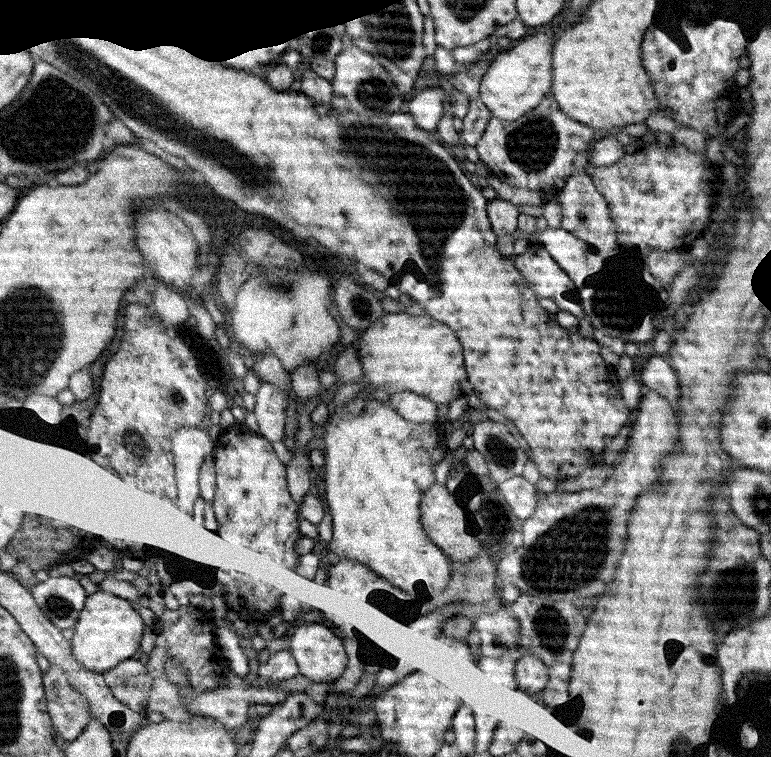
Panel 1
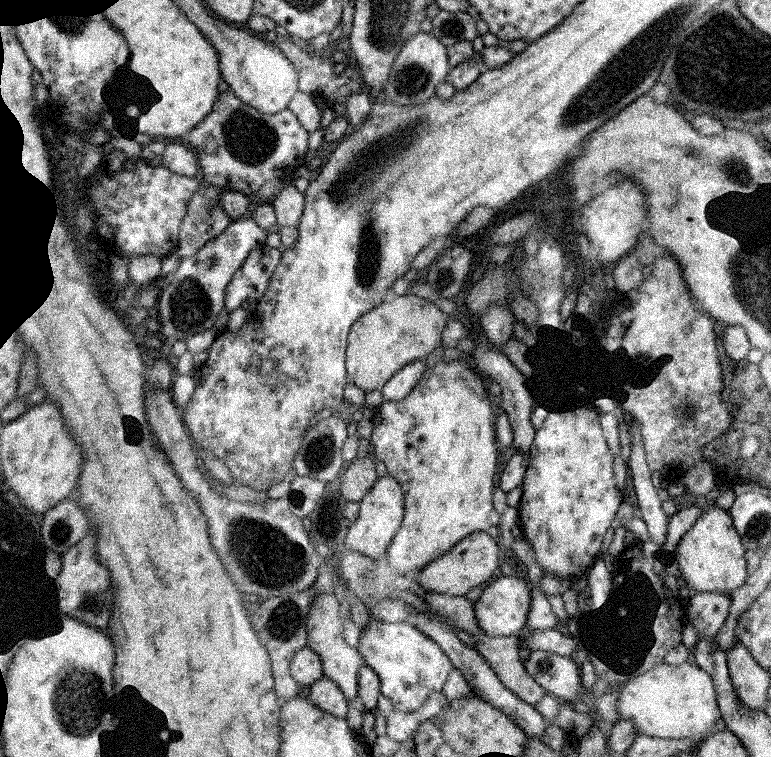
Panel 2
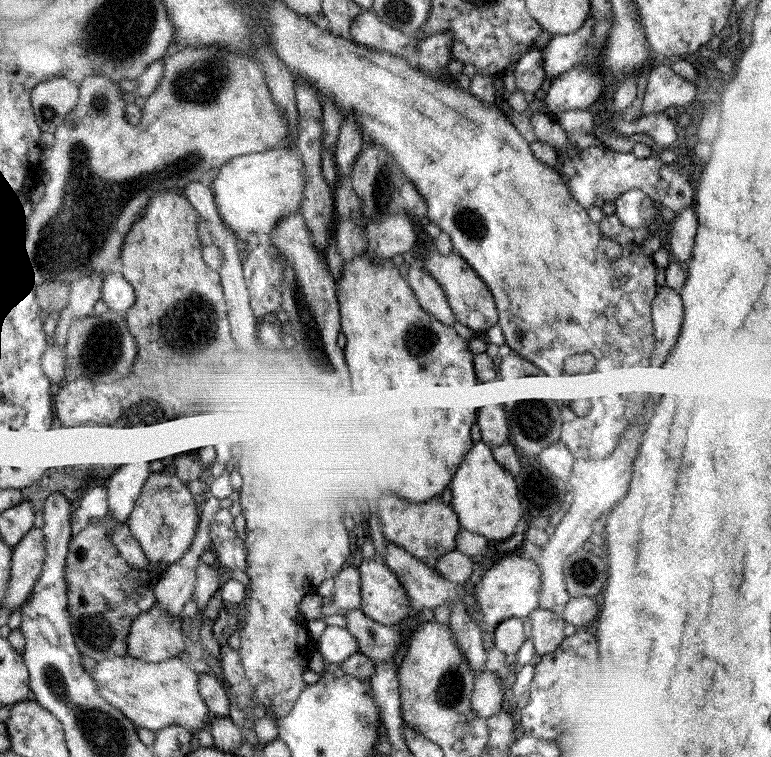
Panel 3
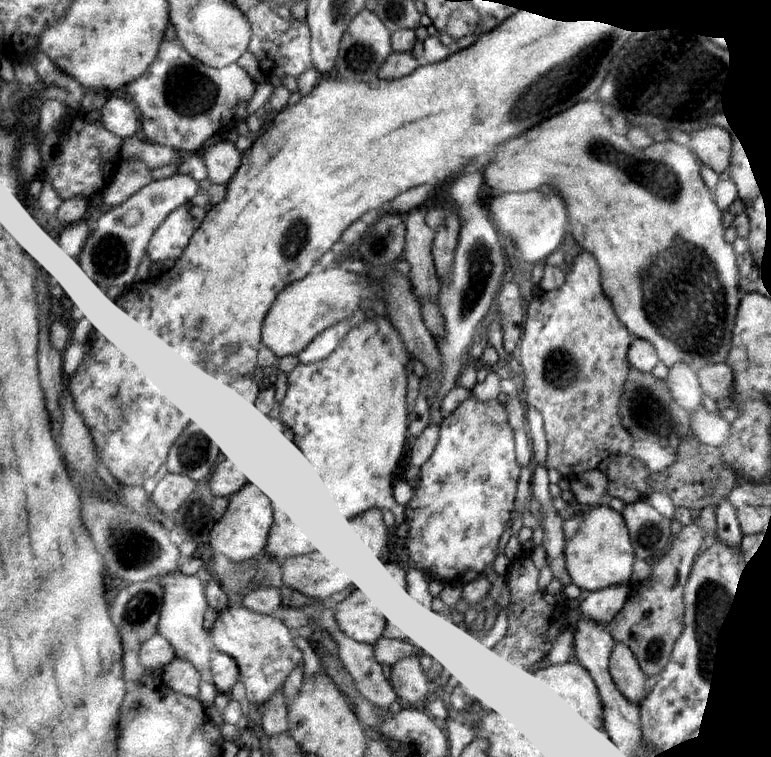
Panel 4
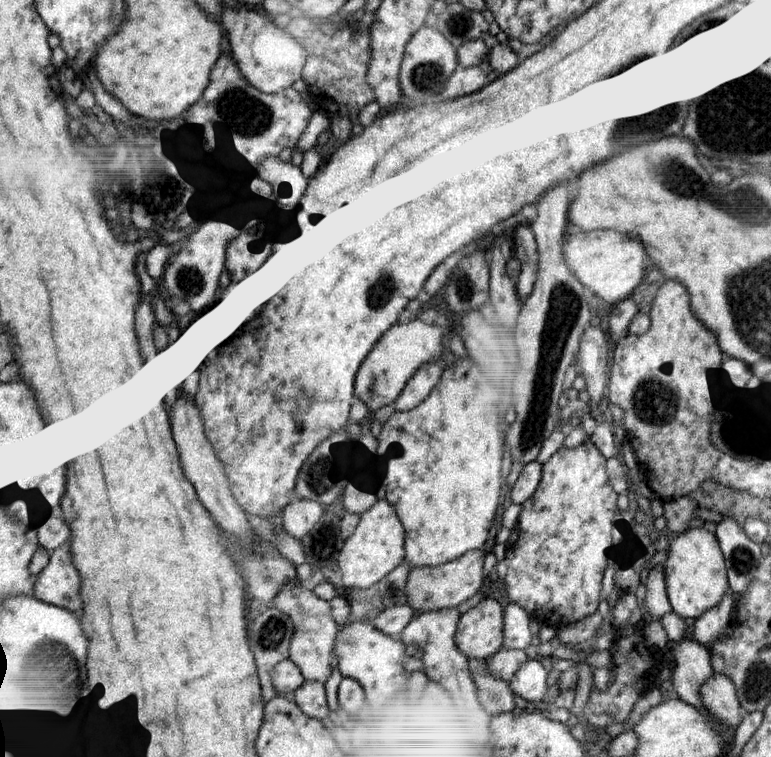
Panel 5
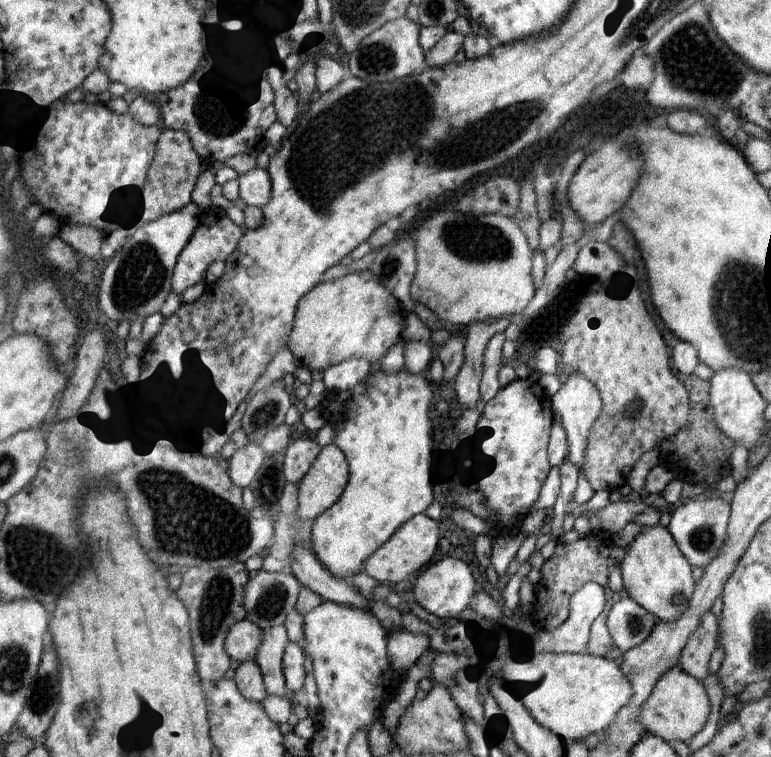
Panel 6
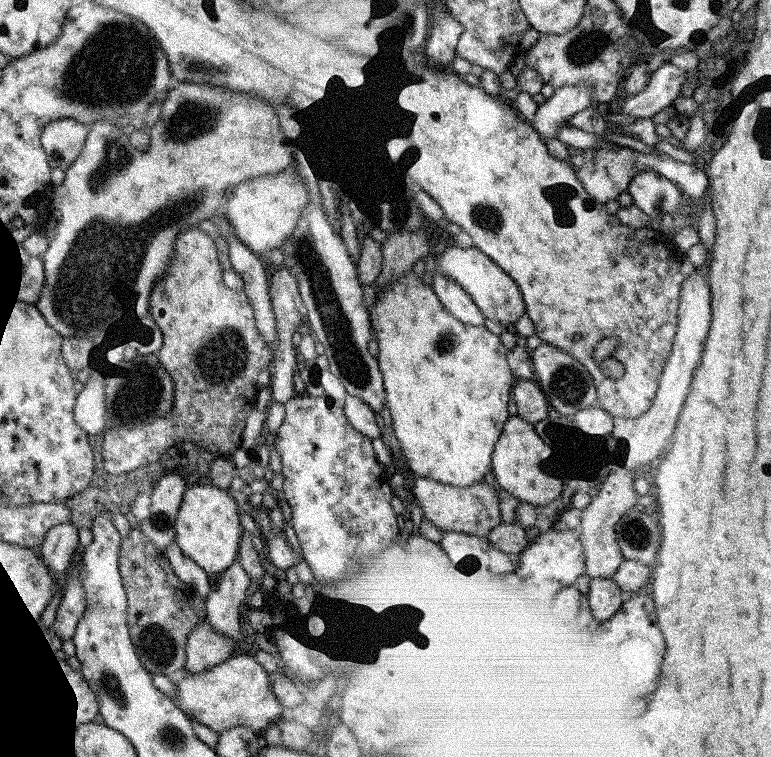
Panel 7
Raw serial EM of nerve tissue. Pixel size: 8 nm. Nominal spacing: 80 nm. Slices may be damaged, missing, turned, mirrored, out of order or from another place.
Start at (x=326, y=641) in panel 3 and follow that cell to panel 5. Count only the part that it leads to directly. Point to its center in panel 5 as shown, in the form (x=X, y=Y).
(x=530, y=681)

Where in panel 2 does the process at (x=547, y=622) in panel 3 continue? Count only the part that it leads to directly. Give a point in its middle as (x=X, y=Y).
(x=323, y=694)

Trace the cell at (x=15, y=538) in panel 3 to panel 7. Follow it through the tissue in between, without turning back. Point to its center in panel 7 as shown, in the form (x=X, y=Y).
(x=60, y=548)

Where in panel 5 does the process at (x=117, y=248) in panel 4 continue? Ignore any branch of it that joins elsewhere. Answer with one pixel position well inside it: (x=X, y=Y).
(x=192, y=277)

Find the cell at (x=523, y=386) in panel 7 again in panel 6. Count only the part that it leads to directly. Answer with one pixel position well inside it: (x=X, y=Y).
(x=299, y=454)

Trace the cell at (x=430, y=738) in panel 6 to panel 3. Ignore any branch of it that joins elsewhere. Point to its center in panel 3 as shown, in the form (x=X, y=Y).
(x=437, y=688)

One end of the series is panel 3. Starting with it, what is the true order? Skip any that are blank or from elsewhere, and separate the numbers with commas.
3, 7, 5, 4, 2, 1, 6

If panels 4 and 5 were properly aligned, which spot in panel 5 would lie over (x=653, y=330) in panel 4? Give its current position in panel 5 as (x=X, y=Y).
(x=748, y=351)

